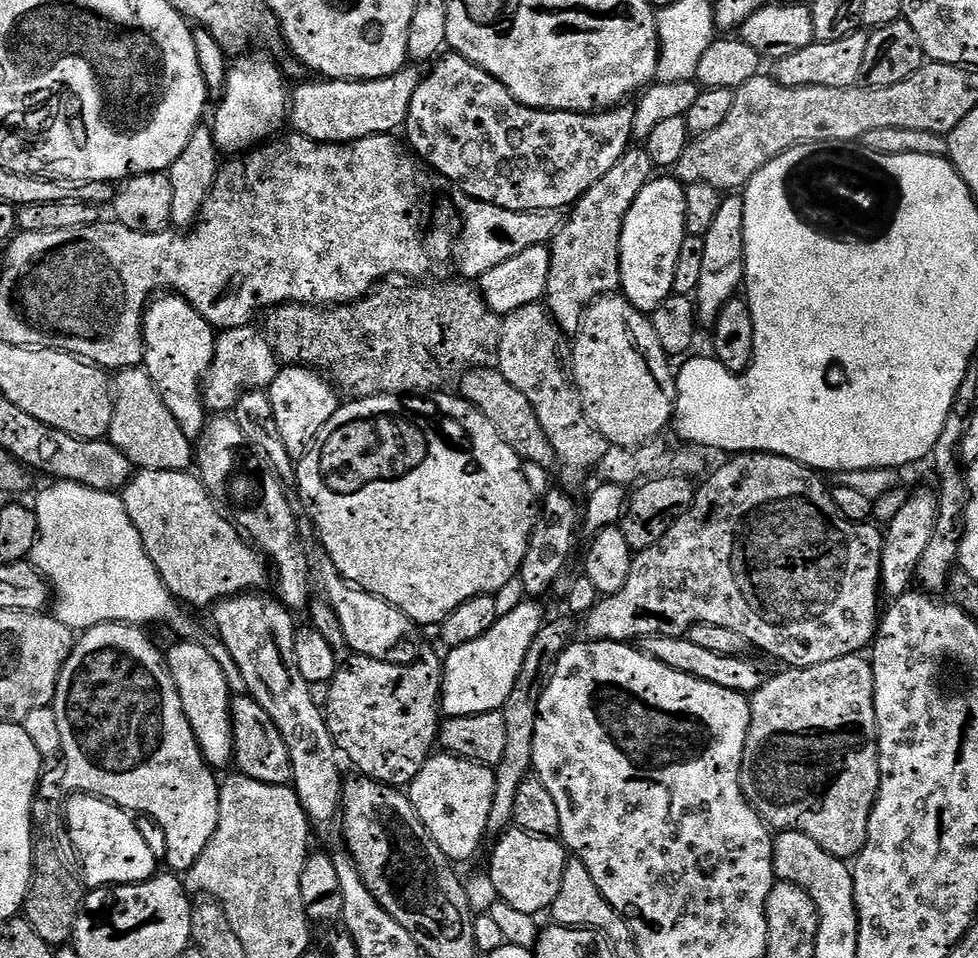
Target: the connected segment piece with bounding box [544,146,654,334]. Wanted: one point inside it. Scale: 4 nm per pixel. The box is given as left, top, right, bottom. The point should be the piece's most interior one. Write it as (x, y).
(585, 254)

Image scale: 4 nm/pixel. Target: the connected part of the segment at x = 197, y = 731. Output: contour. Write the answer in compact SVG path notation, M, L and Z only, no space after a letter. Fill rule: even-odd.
M184 638L166 652L166 672L182 698L182 710L194 730L194 738L208 767L221 770L233 763L232 754L232 701L228 696L228 676L216 656L204 644L195 644L192 638Z

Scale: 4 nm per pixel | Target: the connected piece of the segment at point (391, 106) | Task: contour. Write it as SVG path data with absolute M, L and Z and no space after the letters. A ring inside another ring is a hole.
M405 66L397 70L394 74L390 74L386 78L378 78L377 80L329 80L324 78L308 78L305 84L300 84L295 89L294 87L290 92L290 128L291 131L297 135L302 135L306 138L310 138L314 142L319 144L349 144L355 140L361 140L362 138L370 138L371 136L386 136L395 133L395 128L403 129L408 122L408 111L410 110L410 98L414 98L414 90L418 90L422 79L422 72L419 72L419 67Z

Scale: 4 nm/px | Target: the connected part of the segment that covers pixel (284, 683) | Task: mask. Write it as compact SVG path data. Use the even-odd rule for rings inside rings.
M241 594L238 596L225 596L219 604L215 605L211 609L212 620L216 623L216 628L220 631L220 640L224 643L224 648L226 651L232 655L232 660L236 663L236 668L240 671L240 676L244 679L244 688L251 699L258 702L258 706L262 706L262 710L266 710L266 714L270 714L270 718L274 722L274 726L278 726L278 730L282 734L282 738L286 742L288 747L288 752L293 756L292 757L292 766L293 769L300 770L300 768L312 768L316 767L316 772L300 772L297 771L294 776L295 783L297 785L305 784L306 787L312 788L308 792L308 797L305 795L303 797L302 803L304 805L304 811L308 813L308 819L313 825L316 824L328 824L332 820L332 815L337 815L338 805L342 800L342 779L340 780L340 772L336 769L336 756L338 757L338 749L336 744L332 740L332 735L328 729L328 721L326 719L325 713L322 711L321 705L320 708L316 705L316 700L311 696L310 685L304 681L302 674L298 670L298 662L294 658L294 642L296 641L296 634L298 631L297 625L292 625L292 616L293 613L289 609L285 608L283 604L280 603L279 599L273 598L272 600L268 596L260 596L264 594Z

